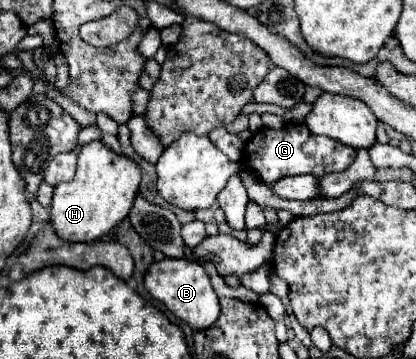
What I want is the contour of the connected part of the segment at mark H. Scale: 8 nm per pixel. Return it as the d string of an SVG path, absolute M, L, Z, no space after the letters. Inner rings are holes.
M100 140L84 144L78 152L78 168L74 180L62 182L54 188L50 220L58 236L68 242L94 242L108 234L118 222L128 216L136 200L140 180L140 164L132 158L116 154Z

